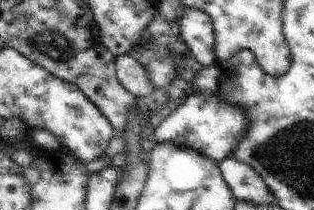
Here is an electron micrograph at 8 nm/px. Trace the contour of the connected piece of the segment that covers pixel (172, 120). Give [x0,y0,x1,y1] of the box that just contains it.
[153,93,247,163]

